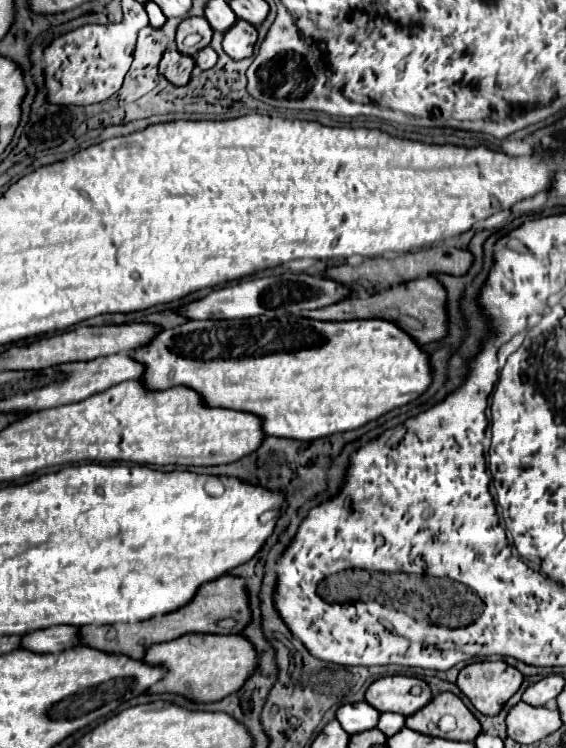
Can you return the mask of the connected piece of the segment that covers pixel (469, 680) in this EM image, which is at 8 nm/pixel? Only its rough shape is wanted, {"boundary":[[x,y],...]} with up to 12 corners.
{"boundary":[[503,660],[467,664],[459,690],[485,716],[501,712],[523,674]]}

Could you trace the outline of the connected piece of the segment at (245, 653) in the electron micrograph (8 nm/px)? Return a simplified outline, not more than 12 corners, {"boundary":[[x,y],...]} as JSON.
{"boundary":[[183,634],[147,648],[167,668],[149,692],[215,702],[259,668],[241,634]]}

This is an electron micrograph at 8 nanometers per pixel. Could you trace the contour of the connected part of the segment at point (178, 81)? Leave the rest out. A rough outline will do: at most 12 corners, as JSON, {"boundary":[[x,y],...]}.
{"boundary":[[167,50],[159,72],[175,86],[191,80],[195,60]]}

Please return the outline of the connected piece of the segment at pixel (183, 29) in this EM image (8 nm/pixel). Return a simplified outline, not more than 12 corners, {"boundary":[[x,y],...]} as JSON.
{"boundary":[[185,18],[179,24],[177,40],[197,32],[201,42],[191,54],[209,46],[213,30],[205,18]]}

